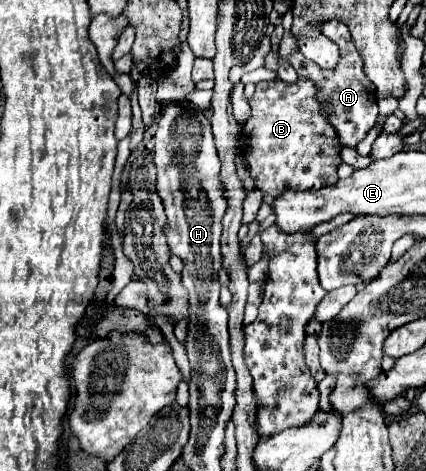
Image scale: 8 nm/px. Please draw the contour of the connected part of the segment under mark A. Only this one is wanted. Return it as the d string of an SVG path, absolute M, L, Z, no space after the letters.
M328 20L324 26L322 26L322 34L326 38L330 38L332 42L336 42L340 46L340 60L338 60L338 66L332 68L332 70L324 70L320 68L318 64L314 64L312 60L306 60L300 50L292 52L288 56L290 64L294 66L294 70L298 72L300 78L310 78L316 82L318 90L320 90L320 98L326 100L326 112L328 112L328 118L330 122L334 124L334 128L338 130L340 134L340 142L344 146L350 146L350 148L356 148L356 144L360 140L364 140L364 136L370 132L370 128L374 126L376 122L376 116L378 116L378 104L376 104L376 98L374 98L374 90L372 90L372 82L366 80L366 74L364 74L364 62L362 62L362 56L358 54L356 46L352 44L352 38L350 38L350 32L348 32L348 26L338 22L338 20Z

